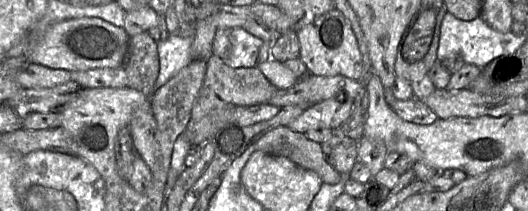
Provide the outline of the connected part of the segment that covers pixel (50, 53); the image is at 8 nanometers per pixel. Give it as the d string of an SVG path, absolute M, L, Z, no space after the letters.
M77 18L61 21L48 27L24 53L28 63L52 69L83 71L95 68L120 68L128 51L130 36L124 28L100 18Z

